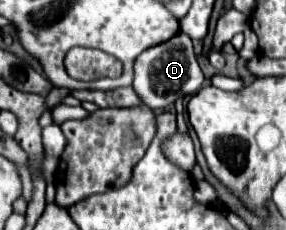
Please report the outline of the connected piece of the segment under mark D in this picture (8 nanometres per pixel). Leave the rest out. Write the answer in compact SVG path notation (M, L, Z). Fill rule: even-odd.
M183 32L175 34L173 38L169 38L159 46L145 50L143 54L139 54L135 62L133 90L137 92L137 96L141 96L141 102L145 102L153 110L173 104L179 96L195 94L201 88L201 84L203 84L203 72L197 64L193 42Z

